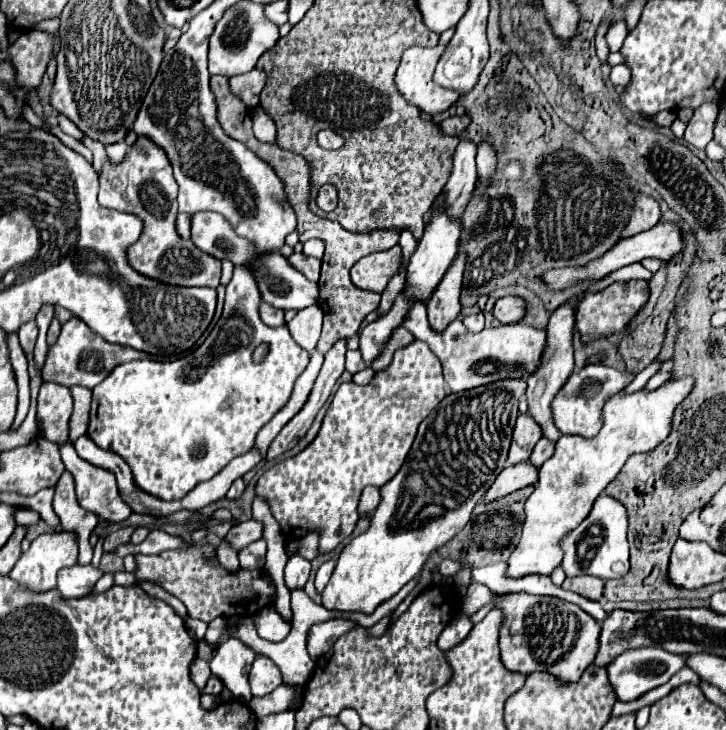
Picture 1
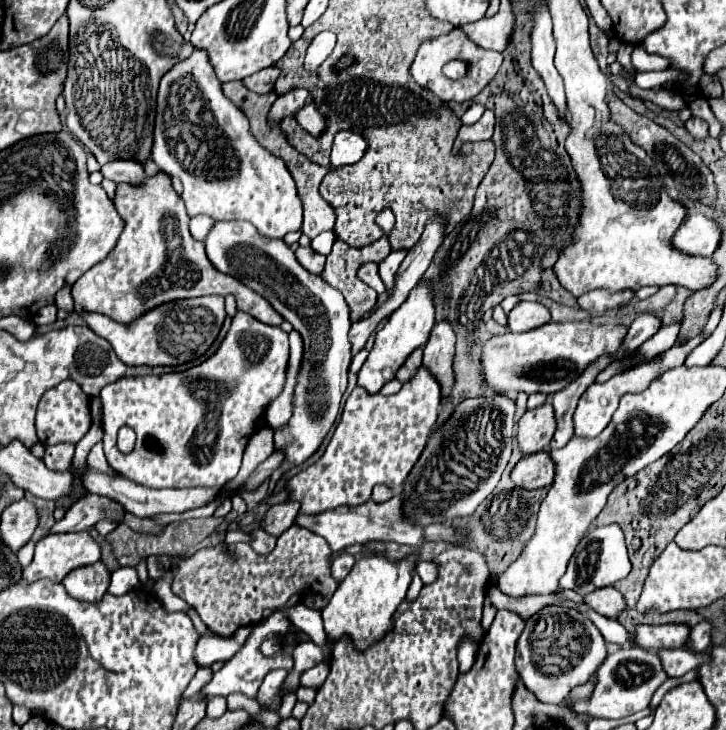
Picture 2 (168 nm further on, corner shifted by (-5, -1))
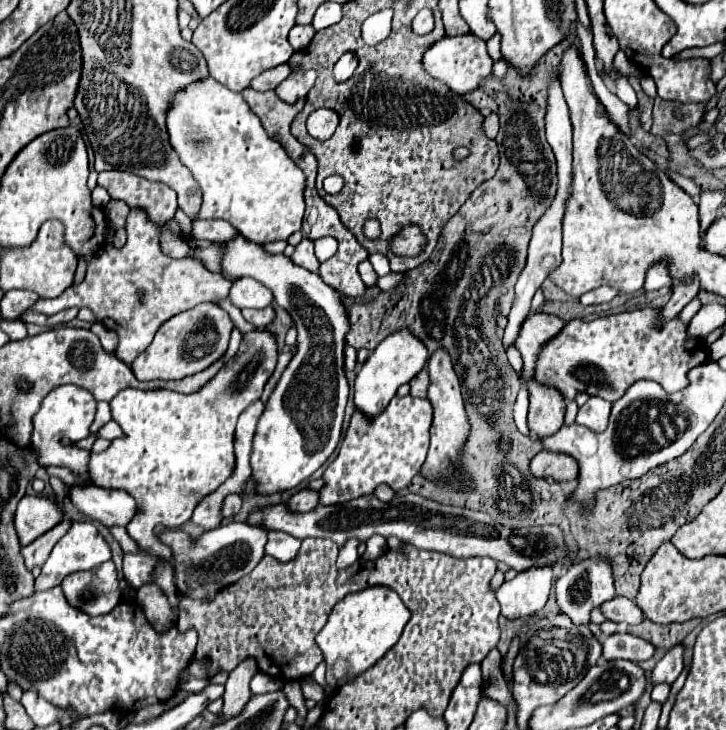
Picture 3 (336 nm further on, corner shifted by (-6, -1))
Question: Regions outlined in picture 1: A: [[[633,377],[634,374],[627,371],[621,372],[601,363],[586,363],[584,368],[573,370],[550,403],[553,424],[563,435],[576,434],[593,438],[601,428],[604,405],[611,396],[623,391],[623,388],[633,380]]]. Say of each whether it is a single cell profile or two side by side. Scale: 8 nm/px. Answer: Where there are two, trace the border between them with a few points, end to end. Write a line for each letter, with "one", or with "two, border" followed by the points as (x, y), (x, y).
A: one

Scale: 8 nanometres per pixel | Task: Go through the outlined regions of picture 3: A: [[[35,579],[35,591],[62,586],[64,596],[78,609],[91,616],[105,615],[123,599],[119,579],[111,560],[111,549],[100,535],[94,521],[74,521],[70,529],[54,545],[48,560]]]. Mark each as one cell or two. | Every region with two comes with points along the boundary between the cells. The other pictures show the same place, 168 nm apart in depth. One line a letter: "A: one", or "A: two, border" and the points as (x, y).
A: two, border (110, 560), (105, 560), (93, 568), (75, 570), (61, 581), (61, 585)

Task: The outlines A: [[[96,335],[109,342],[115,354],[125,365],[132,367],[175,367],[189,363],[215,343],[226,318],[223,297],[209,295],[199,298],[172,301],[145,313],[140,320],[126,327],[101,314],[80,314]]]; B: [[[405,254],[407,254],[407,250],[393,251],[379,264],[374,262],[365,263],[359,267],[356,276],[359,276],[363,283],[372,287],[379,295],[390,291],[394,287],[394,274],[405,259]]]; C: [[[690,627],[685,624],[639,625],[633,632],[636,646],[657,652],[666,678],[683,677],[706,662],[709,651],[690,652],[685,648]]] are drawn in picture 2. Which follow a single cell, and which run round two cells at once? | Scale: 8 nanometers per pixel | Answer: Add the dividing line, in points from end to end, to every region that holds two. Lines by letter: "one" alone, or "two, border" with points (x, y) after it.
A: one
B: two, border (378, 264), (378, 276), (387, 290)
C: two, border (684, 648), (659, 648), (656, 651)

